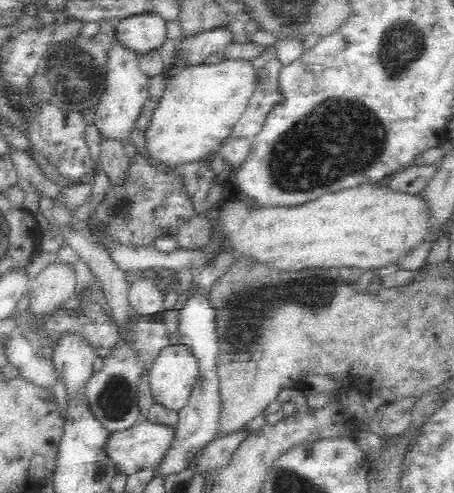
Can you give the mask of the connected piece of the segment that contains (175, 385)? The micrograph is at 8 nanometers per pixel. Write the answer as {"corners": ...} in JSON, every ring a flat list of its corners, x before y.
{"corners":[[186,344,164,346,149,366,153,401,179,411,192,394,198,372,198,357]]}

